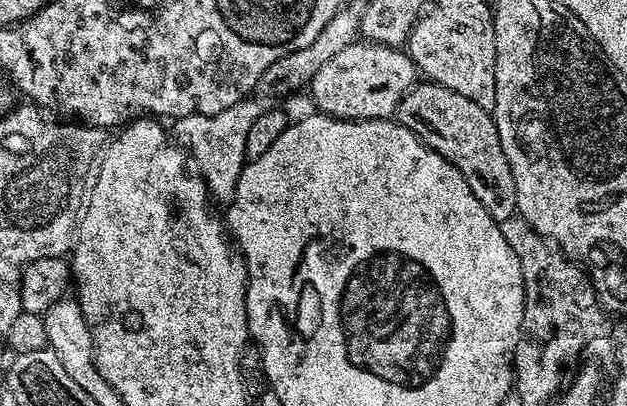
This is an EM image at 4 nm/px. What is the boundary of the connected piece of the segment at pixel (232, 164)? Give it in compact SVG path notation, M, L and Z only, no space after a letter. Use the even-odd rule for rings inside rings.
M247 97L236 101L236 105L224 109L224 113L189 115L183 119L173 120L172 131L173 127L175 131L173 134L175 136L178 134L179 140L186 139L185 146L188 148L189 158L192 160L197 174L201 175L202 180L206 182L206 190L210 192L211 200L215 204L229 205L234 199L236 185L240 181L240 173L248 162L246 158L248 132L252 130L256 117L260 117L260 113L264 113L268 109L265 98L254 98Z

